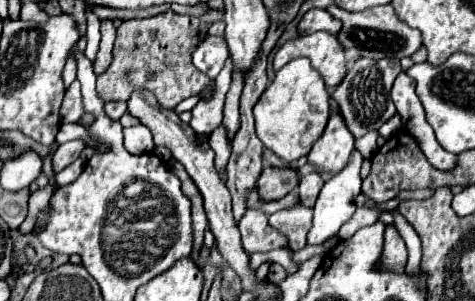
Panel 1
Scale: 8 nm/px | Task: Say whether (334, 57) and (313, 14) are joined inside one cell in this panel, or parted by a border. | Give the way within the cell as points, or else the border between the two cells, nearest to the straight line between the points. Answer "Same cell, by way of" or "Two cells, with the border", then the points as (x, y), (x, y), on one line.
Two cells, with the border (299, 34), (310, 34), (323, 31), (332, 33), (332, 35), (336, 36)

